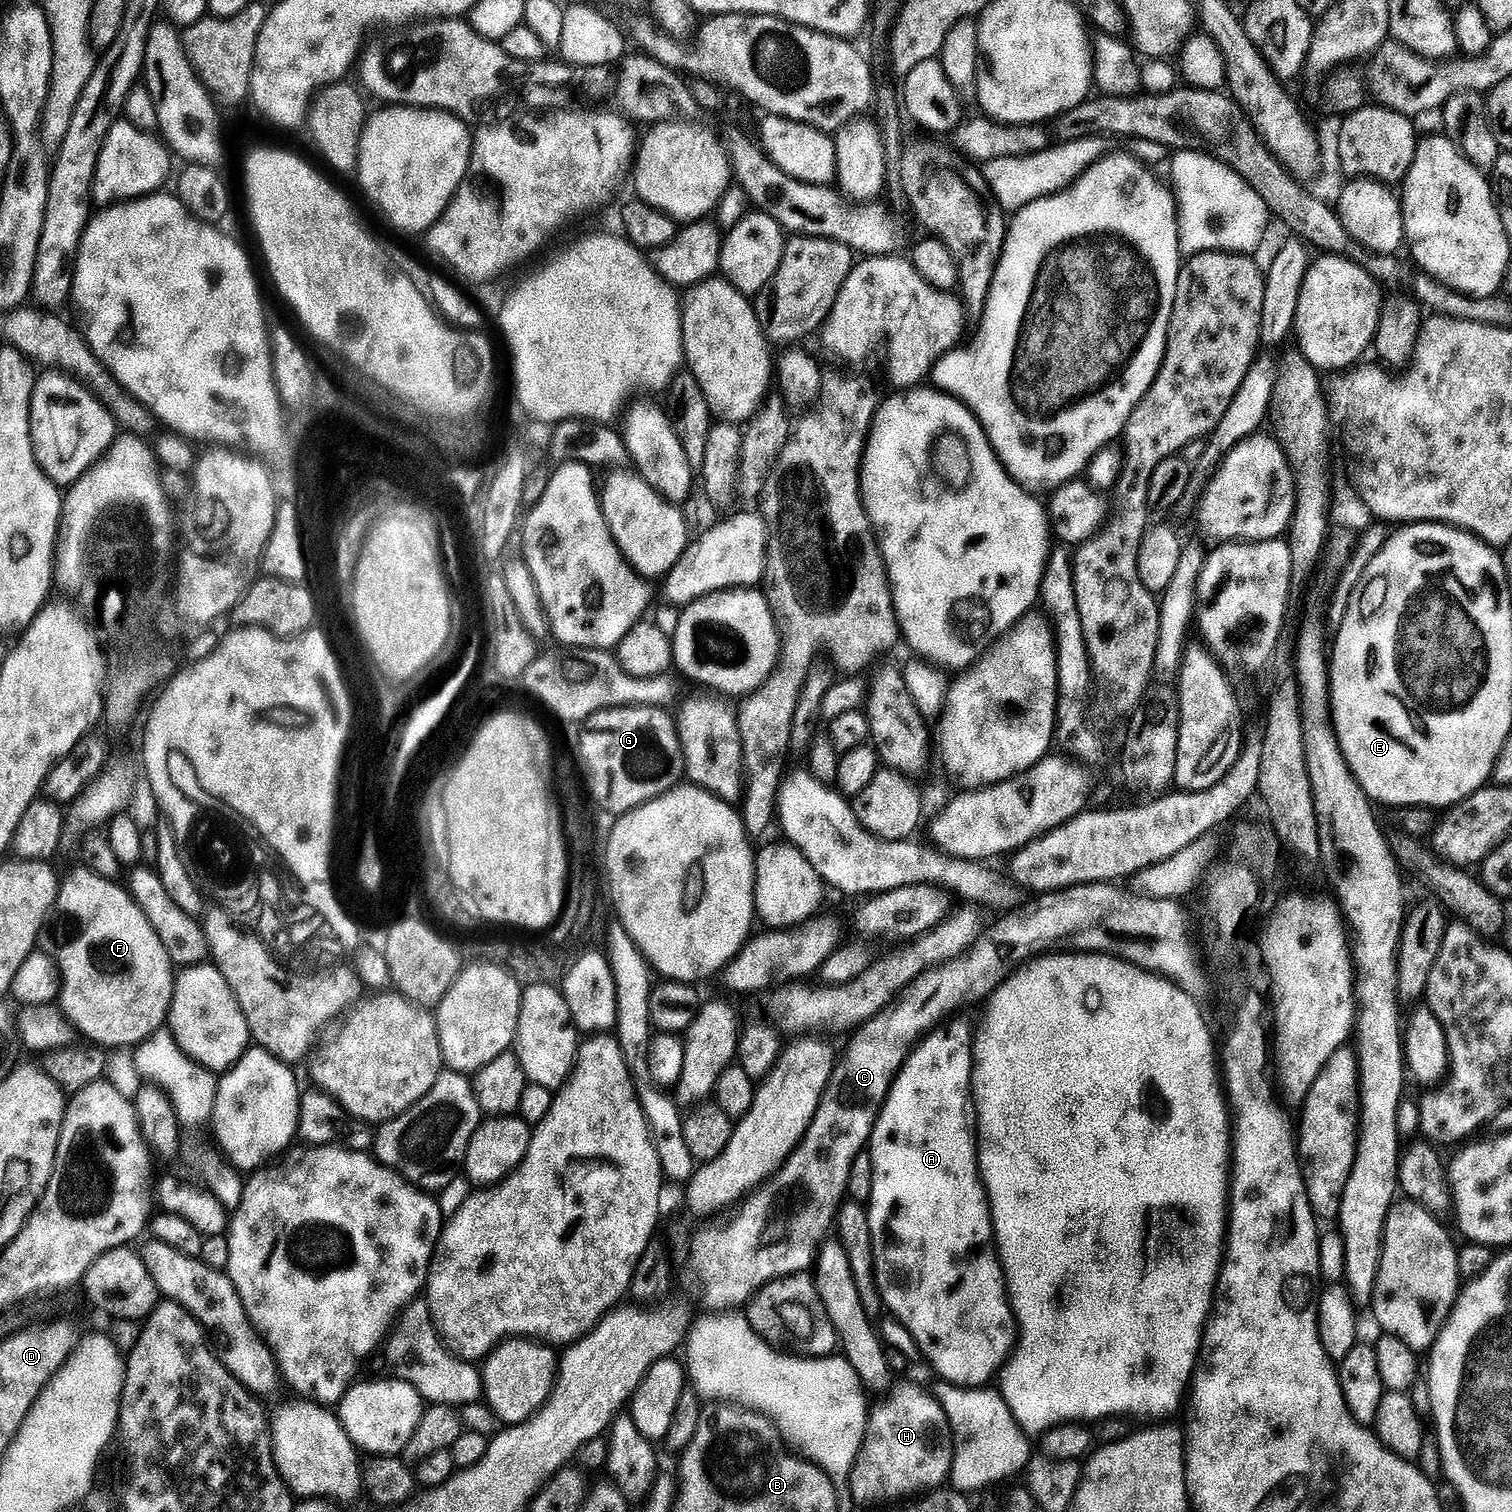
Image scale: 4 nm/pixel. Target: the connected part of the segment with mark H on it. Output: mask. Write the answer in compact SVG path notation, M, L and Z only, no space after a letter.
M900 1384L880 1405L871 1409L868 1431L860 1455L852 1467L850 1493L860 1504L884 1504L887 1500L903 1501L917 1494L936 1490L949 1479L952 1471L952 1427L944 1413L944 1407L931 1391L923 1392L916 1384Z

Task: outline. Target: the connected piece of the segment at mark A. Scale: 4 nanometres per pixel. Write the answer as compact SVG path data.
M960 1018L953 1019L951 1022L945 1023L943 1026L937 1027L928 1033L915 1048L912 1049L909 1057L904 1062L904 1067L896 1073L895 1080L892 1081L892 1089L888 1092L888 1098L884 1102L884 1107L880 1109L876 1117L876 1125L872 1131L872 1139L870 1141L870 1151L872 1153L872 1169L874 1170L874 1190L872 1198L868 1201L866 1207L868 1209L868 1217L870 1218L870 1234L874 1242L874 1262L876 1263L876 1285L880 1291L880 1299L883 1307L888 1308L893 1317L900 1321L902 1326L906 1326L906 1330L910 1330L910 1334L914 1338L914 1342L918 1342L920 1347L920 1355L926 1361L932 1363L934 1371L940 1375L941 1381L955 1384L958 1388L979 1388L989 1383L988 1379L995 1377L997 1373L1003 1369L1007 1359L1012 1355L1018 1343L1018 1325L1015 1316L1012 1315L1012 1306L1008 1302L1008 1289L1004 1283L1004 1272L1000 1269L1000 1257L996 1255L996 1242L992 1231L992 1208L988 1204L988 1191L984 1188L984 1182L980 1178L980 1157L978 1155L978 1136L974 1131L974 1120L970 1115L970 1093L972 1090L972 1046L974 1043L973 1029L968 1029L966 1025L960 1021Z

